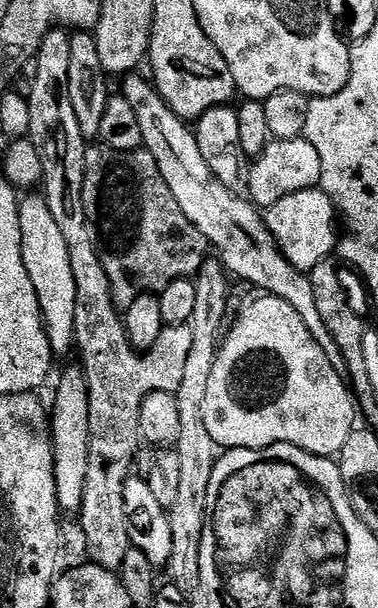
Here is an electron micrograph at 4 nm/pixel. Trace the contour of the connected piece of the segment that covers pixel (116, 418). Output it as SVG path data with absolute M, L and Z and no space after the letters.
M64 29L48 30L43 36L41 47L37 49L37 57L32 63L33 83L27 91L30 108L29 141L35 144L35 152L39 152L39 160L43 164L41 182L43 196L47 200L47 208L51 208L51 216L55 216L55 224L59 224L59 232L63 232L63 240L67 242L67 253L71 258L71 273L75 276L75 343L76 353L81 353L79 365L85 371L87 388L89 389L89 455L87 456L87 484L83 484L83 504L79 521L81 534L85 537L85 550L89 553L88 561L94 566L102 566L108 570L120 571L123 556L131 549L127 536L127 516L123 512L123 488L126 480L134 473L133 457L137 454L137 442L141 438L139 432L139 408L143 408L143 400L151 396L151 392L167 392L176 394L183 381L183 371L186 370L187 356L191 351L191 332L188 325L166 326L161 331L159 340L150 350L138 352L125 339L125 323L122 315L113 305L109 294L107 272L103 272L103 264L97 258L93 231L87 224L87 216L81 203L81 189L85 175L85 151L87 141L79 130L75 111L68 95L68 60L71 58L70 35Z

